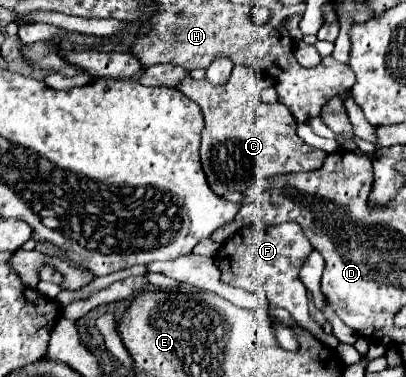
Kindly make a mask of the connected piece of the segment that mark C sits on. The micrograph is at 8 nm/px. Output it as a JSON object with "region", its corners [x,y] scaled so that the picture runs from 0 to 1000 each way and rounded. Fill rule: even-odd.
{"region":[[[576,175],[567,218],[557,218],[552,228],[522,228],[512,212],[478,212],[468,202],[453,207],[453,218],[443,218],[438,228],[453,255],[478,265],[498,286],[502,345],[493,419],[512,493],[537,520],[552,520],[562,509],[606,509],[621,493],[626,472],[783,451],[808,414],[803,403],[778,398],[734,366],[719,297],[700,276],[680,271],[685,249],[675,233],[645,239],[655,218],[660,212],[640,207],[616,180]]]}

